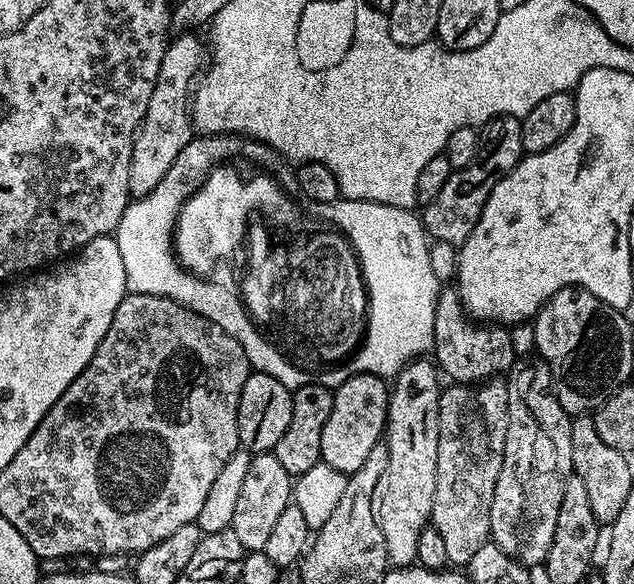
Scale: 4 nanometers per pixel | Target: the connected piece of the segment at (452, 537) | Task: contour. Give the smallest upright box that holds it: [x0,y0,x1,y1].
[431,378,507,566]

